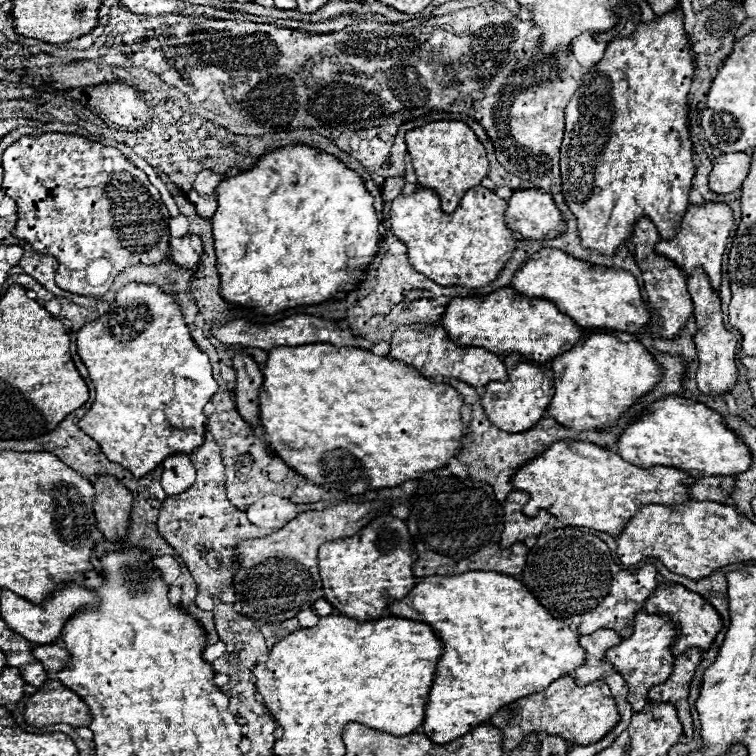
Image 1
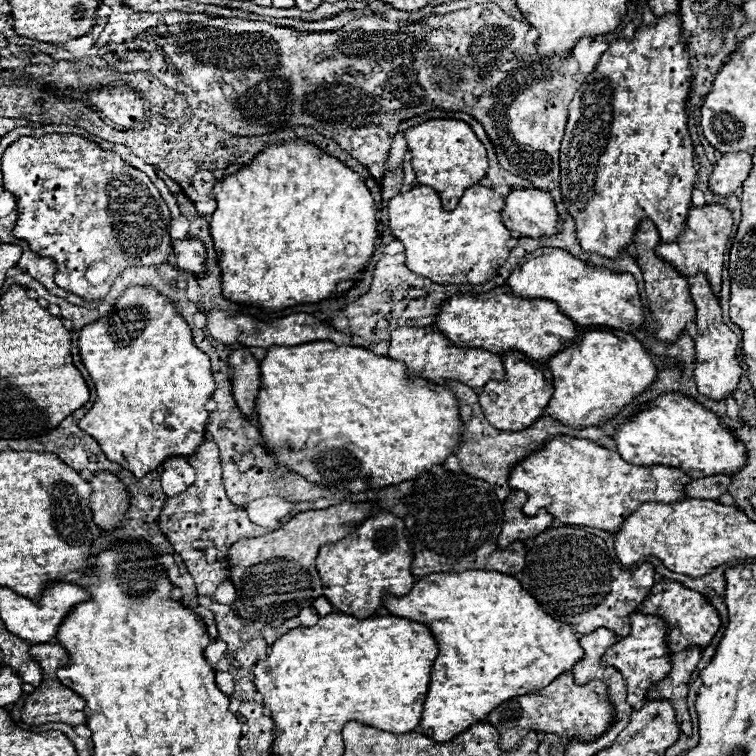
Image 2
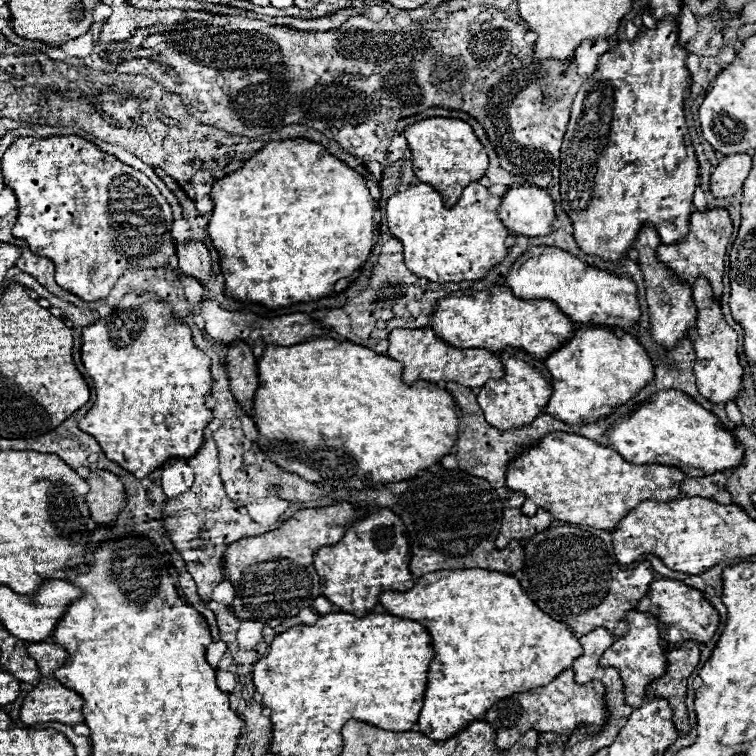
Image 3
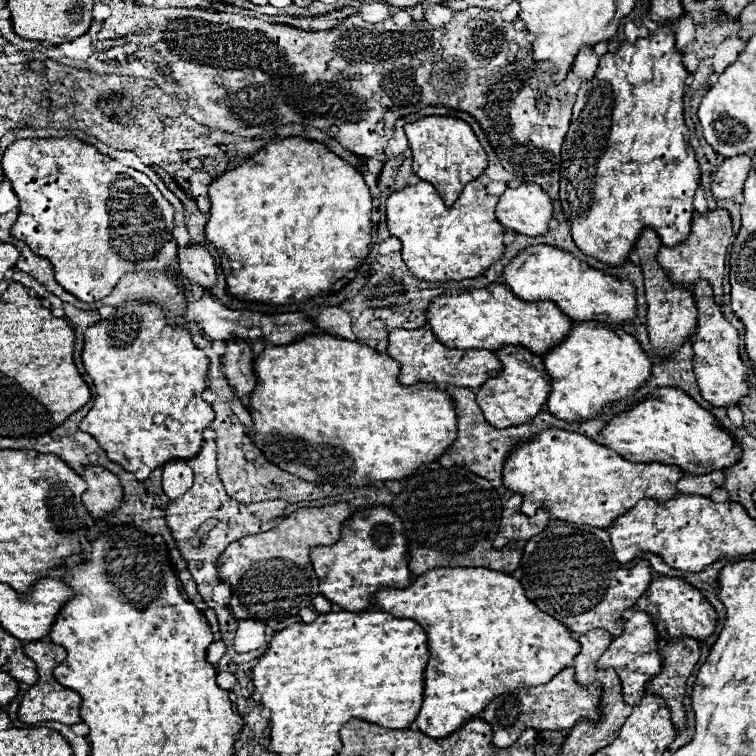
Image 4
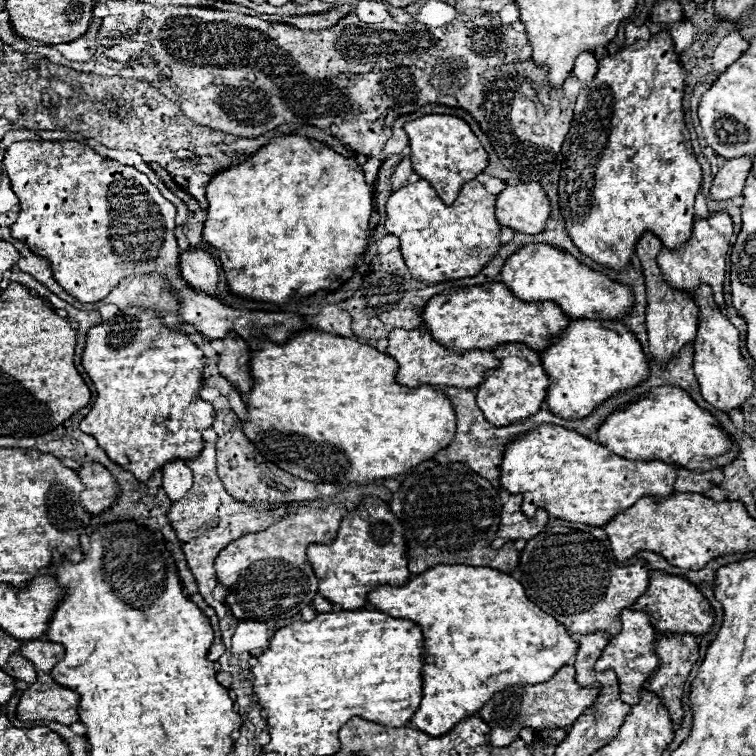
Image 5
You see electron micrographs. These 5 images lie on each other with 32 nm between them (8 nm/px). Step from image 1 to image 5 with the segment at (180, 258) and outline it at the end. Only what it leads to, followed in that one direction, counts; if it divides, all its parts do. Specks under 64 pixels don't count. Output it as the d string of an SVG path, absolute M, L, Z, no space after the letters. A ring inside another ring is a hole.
M190 248L180 254L180 270L182 278L202 294L210 298L218 298L218 268L214 258L200 250Z

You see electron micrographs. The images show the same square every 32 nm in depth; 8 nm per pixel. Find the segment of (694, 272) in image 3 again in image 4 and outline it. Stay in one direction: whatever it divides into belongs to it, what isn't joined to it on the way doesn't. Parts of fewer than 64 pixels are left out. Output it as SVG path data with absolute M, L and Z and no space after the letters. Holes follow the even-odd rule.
M714 210L708 212L706 216L694 214L688 242L684 240L674 248L662 246L658 252L658 262L676 286L694 288L698 280L706 280L714 288L716 304L722 304L722 276L724 276L724 260L730 246L730 238L732 238L732 220L726 210Z

